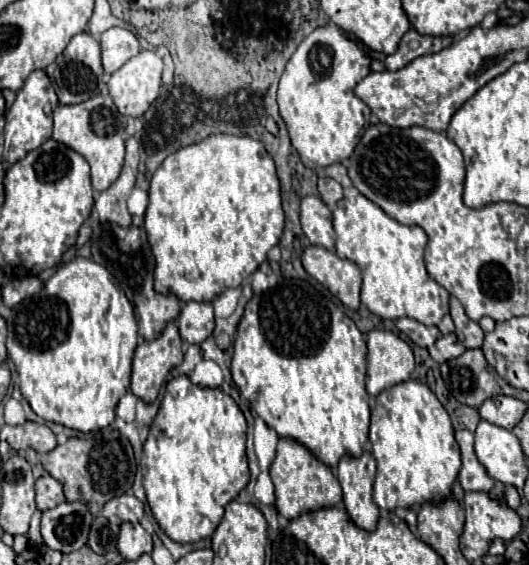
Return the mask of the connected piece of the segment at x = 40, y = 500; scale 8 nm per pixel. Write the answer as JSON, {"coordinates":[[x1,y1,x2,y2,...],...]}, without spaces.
{"coordinates":[[42,475,36,481,36,505,40,511,48,511,54,509,56,505,64,503,64,489,62,483,56,481,52,475]]}

